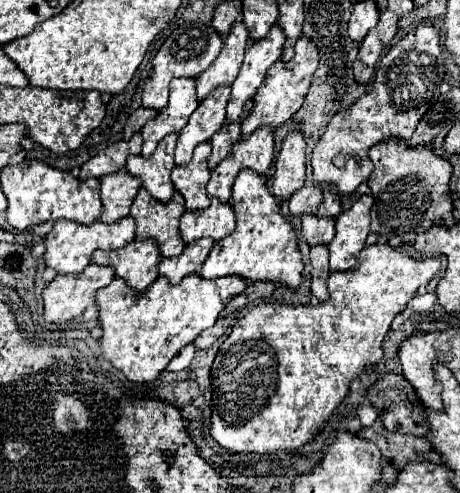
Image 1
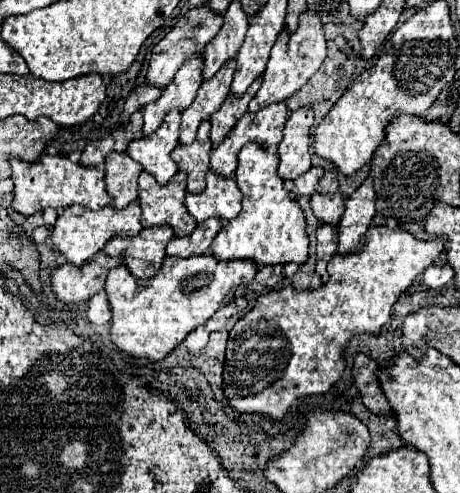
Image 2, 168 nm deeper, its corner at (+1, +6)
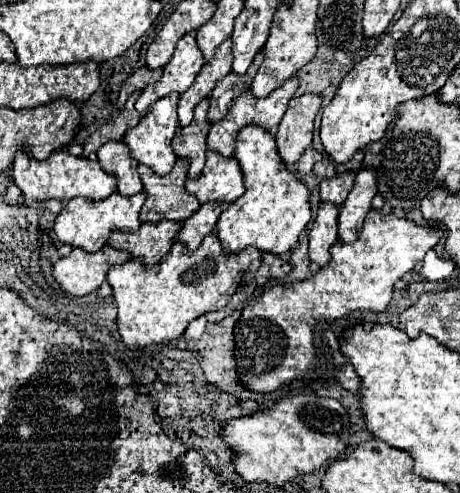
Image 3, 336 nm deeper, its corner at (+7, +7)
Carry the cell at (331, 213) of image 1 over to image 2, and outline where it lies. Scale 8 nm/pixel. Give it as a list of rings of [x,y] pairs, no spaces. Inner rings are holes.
[[[325,170],[323,178],[319,180],[319,192],[323,192],[323,194],[335,194],[337,188],[339,188],[337,172],[335,170]]]

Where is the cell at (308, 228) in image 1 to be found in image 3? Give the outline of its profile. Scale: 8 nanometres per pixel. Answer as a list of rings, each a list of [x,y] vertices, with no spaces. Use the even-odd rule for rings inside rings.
[[[345,171],[329,179],[323,179],[321,181],[321,201],[331,201],[335,205],[341,205],[353,187],[353,177],[355,177],[353,171]]]

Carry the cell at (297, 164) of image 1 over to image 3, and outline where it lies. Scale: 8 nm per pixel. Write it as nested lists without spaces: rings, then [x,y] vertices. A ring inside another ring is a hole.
[[[305,93],[291,99],[289,109],[283,115],[279,131],[275,135],[279,155],[285,161],[285,165],[293,167],[301,159],[303,151],[311,145],[313,123],[319,109],[321,109],[321,95]]]

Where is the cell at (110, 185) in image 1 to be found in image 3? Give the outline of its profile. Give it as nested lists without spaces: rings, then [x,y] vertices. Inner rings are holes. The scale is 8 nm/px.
[[[109,141],[97,151],[97,161],[103,171],[117,177],[121,195],[135,195],[143,191],[143,183],[137,173],[137,161],[131,157],[129,147],[123,141]]]

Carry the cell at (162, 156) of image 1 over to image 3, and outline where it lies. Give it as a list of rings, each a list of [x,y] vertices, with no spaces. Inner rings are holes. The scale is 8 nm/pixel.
[[[171,93],[171,95],[163,97],[163,99],[159,99],[157,103],[151,105],[149,113],[147,113],[145,117],[141,117],[141,121],[139,121],[135,127],[131,127],[131,129],[125,133],[125,137],[123,137],[123,141],[125,141],[125,143],[129,145],[129,149],[131,149],[131,155],[133,155],[139,163],[149,165],[157,175],[169,173],[169,171],[173,169],[175,161],[177,161],[177,157],[175,157],[173,149],[171,149],[171,139],[173,139],[173,135],[175,135],[177,129],[179,129],[179,121],[177,121],[177,101],[179,101],[179,93]]]

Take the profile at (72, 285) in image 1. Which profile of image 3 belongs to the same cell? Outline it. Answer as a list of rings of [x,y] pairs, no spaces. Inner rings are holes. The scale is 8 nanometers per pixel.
[[[105,245],[97,253],[73,249],[71,255],[61,257],[53,265],[55,281],[71,295],[87,295],[101,287],[111,265],[123,265],[133,259],[131,253]]]

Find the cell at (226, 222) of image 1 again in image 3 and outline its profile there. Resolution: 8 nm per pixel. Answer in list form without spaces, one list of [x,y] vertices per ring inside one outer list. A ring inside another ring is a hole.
[[[211,149],[207,151],[207,163],[201,177],[187,179],[185,187],[201,203],[223,201],[227,205],[239,199],[245,191],[243,173],[235,157],[221,157]]]

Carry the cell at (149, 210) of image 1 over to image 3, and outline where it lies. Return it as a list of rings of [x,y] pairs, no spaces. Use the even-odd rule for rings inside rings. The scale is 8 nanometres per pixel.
[[[177,159],[171,173],[165,177],[159,177],[147,165],[137,167],[147,191],[147,201],[139,215],[141,223],[145,221],[157,223],[161,219],[185,221],[201,207],[197,197],[189,195],[185,189],[187,169],[189,169],[187,159]]]

